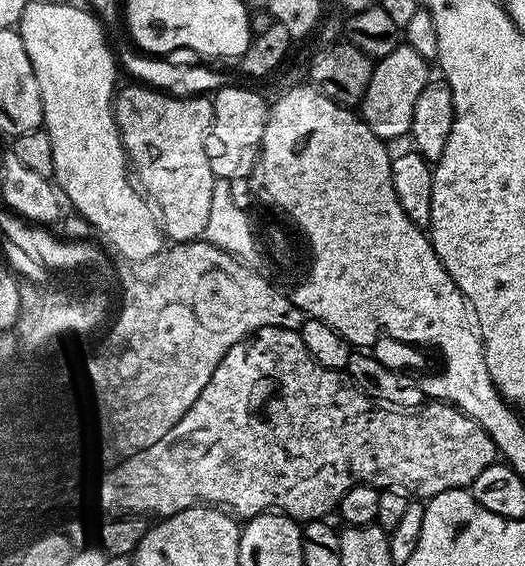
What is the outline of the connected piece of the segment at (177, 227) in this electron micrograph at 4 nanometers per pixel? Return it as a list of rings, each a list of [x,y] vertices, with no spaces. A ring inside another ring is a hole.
[[[146,84],[130,85],[120,85],[115,95],[115,122],[119,126],[123,148],[127,151],[130,169],[137,182],[139,177],[138,185],[145,191],[146,197],[153,202],[155,198],[154,205],[157,207],[164,235],[176,243],[194,242],[206,231],[209,224],[213,188],[217,181],[215,173],[211,171],[209,153],[209,131],[213,126],[212,99],[207,96],[164,94]]]

